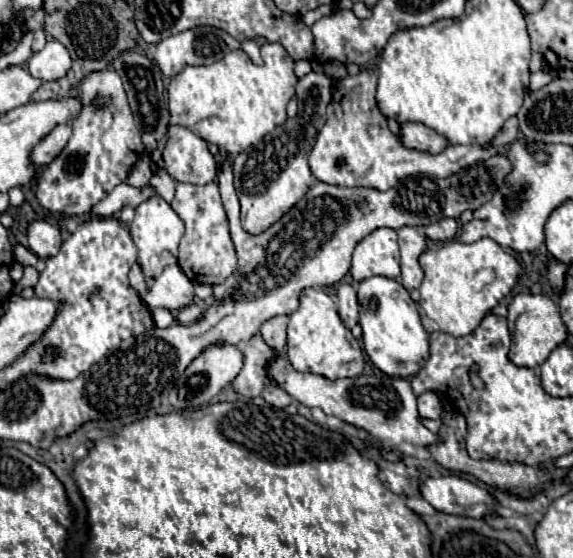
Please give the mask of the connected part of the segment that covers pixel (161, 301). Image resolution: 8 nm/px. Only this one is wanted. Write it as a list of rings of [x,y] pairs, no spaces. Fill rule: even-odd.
[[[168,265],[160,277],[156,277],[142,297],[150,309],[166,307],[170,311],[180,311],[182,307],[192,305],[194,301],[194,285],[184,275],[180,265]]]

